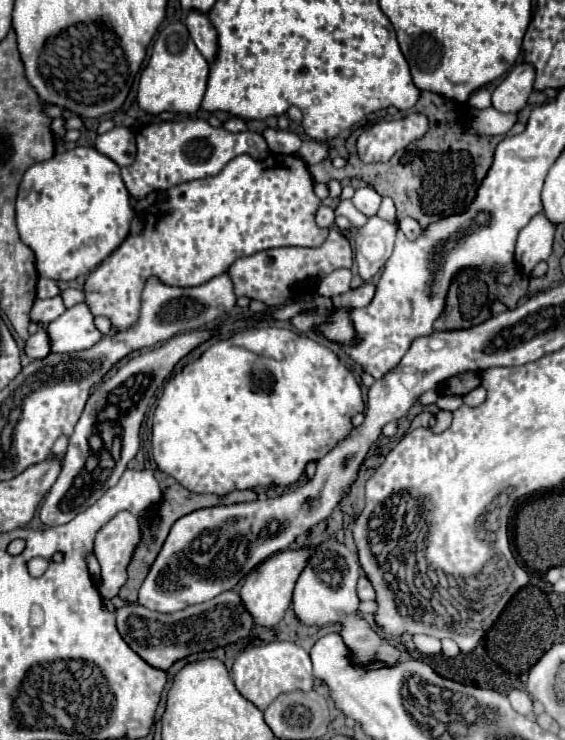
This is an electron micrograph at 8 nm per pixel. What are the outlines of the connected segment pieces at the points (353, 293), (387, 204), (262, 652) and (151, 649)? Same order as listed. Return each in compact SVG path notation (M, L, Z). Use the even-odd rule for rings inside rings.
M364 282L360 288L350 290L350 292L344 296L344 302L346 302L348 306L352 306L352 308L364 308L364 306L368 306L368 304L372 302L374 290L376 290L376 286L374 286L372 282Z
M384 198L384 200L382 200L382 206L380 206L380 210L378 210L378 216L384 218L384 220L388 220L388 222L396 222L396 220L398 220L398 218L396 218L394 202L392 202L390 198Z
M278 640L244 650L232 666L232 680L238 692L246 700L256 704L260 710L266 710L266 706L270 706L270 702L274 702L274 698L280 696L282 692L312 690L314 684L312 662L308 652L292 642L278 642Z
M228 590L208 602L188 606L186 610L178 610L174 614L154 612L140 604L126 604L116 610L116 626L124 642L150 666L168 670L174 662L190 654L210 652L248 638L254 630L254 618L246 610L240 594Z

